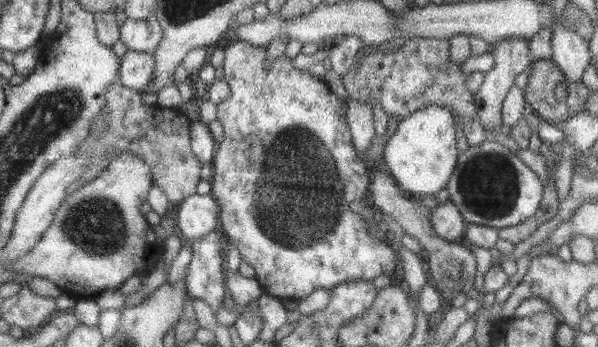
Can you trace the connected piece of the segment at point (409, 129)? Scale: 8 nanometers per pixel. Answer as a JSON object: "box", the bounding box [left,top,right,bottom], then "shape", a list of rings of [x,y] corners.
{"box":[381,105,459,196],"shape":[[[428,105],[398,122],[395,133],[384,147],[381,164],[408,196],[435,194],[451,179],[459,154],[453,119],[448,108]]]}

